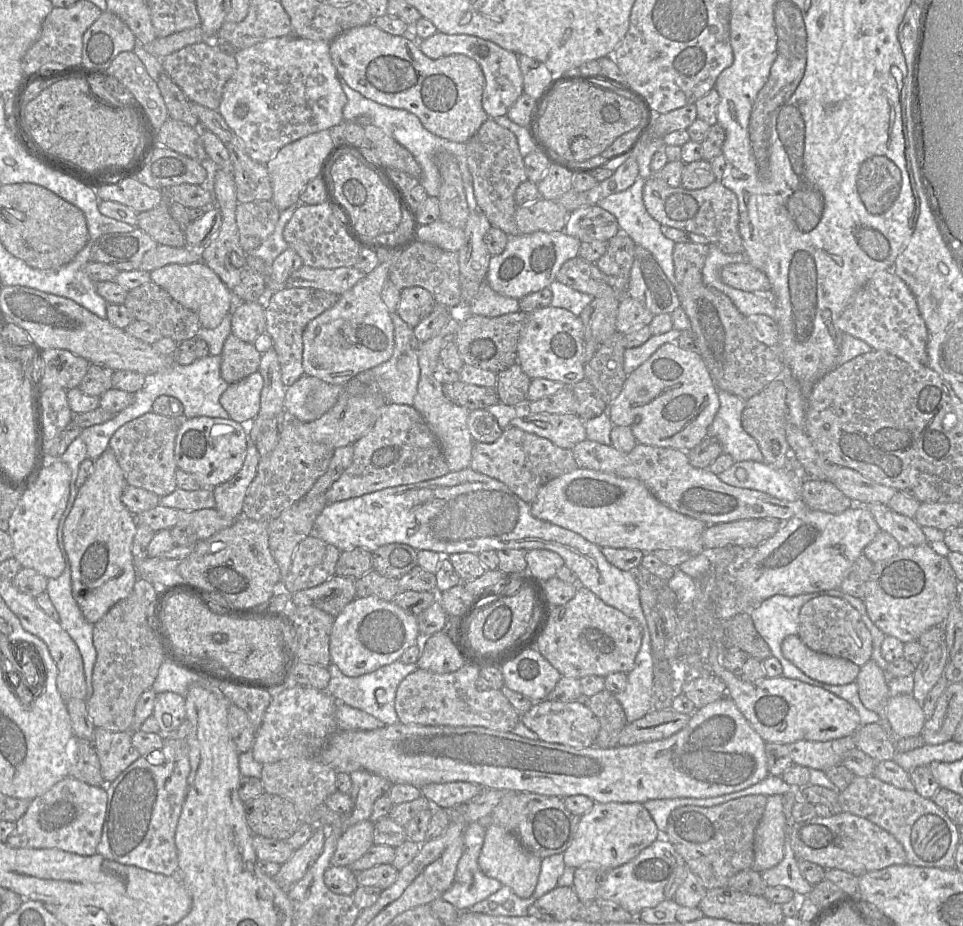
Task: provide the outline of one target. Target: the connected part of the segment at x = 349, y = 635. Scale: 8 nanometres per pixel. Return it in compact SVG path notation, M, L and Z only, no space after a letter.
M356 597L334 618L329 647L331 663L348 677L362 676L399 660L405 650L421 639L417 616L406 613L393 601Z

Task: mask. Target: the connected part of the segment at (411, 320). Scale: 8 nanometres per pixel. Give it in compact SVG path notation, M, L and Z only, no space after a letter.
M421 287L401 290L396 313L412 329L436 308L437 303L429 291Z

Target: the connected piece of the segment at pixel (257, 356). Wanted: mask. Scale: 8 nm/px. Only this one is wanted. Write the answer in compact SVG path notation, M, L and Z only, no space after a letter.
M230 334L222 352L221 376L228 384L235 384L259 371L262 354L254 344Z

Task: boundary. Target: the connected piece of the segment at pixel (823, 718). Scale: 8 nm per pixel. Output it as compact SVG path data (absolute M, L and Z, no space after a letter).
M714 643L707 657L710 673L719 677L727 686L730 697L752 727L766 741L791 744L800 740L825 742L853 735L860 728L860 716L848 701L823 688L784 676L756 682L739 679L721 663L723 647Z

